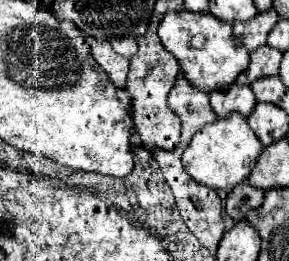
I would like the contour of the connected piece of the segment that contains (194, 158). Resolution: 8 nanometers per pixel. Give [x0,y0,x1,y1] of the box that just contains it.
[182,115,262,191]

